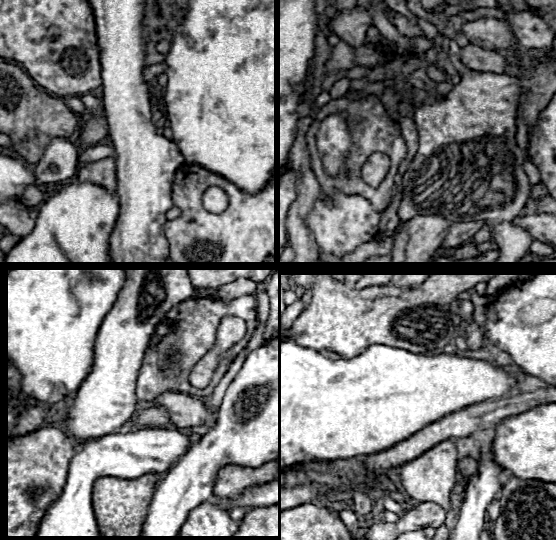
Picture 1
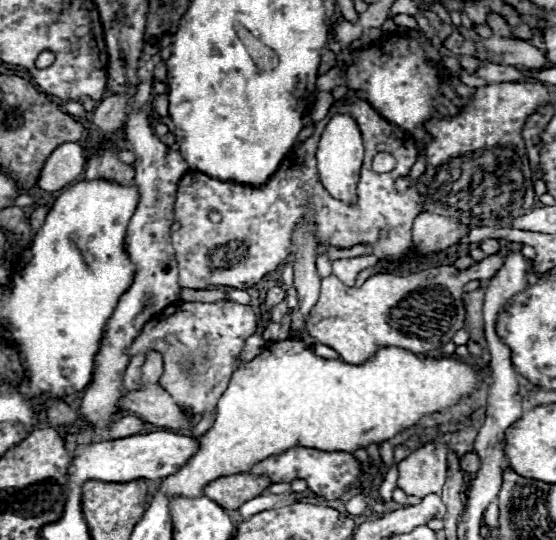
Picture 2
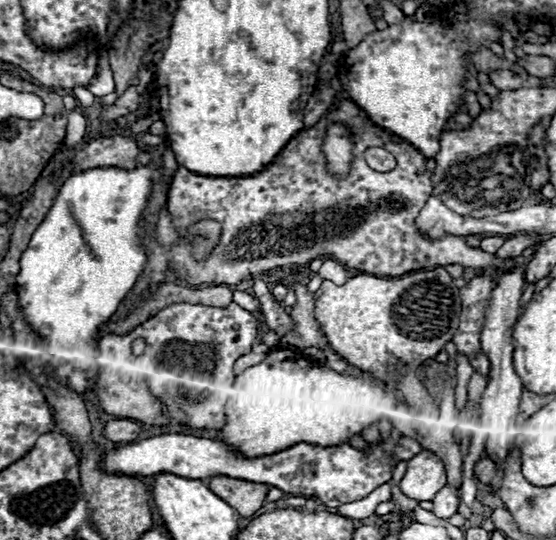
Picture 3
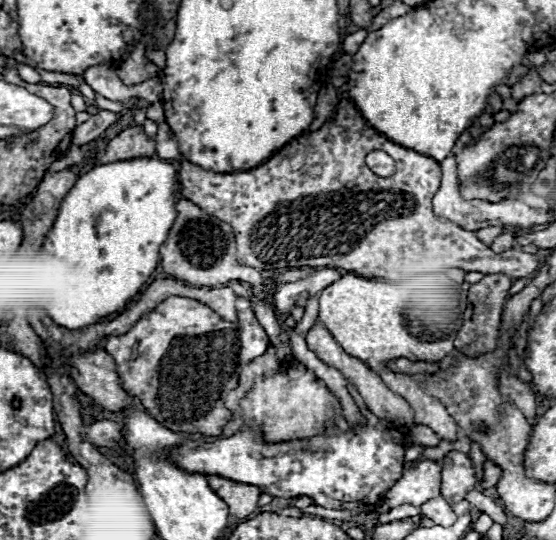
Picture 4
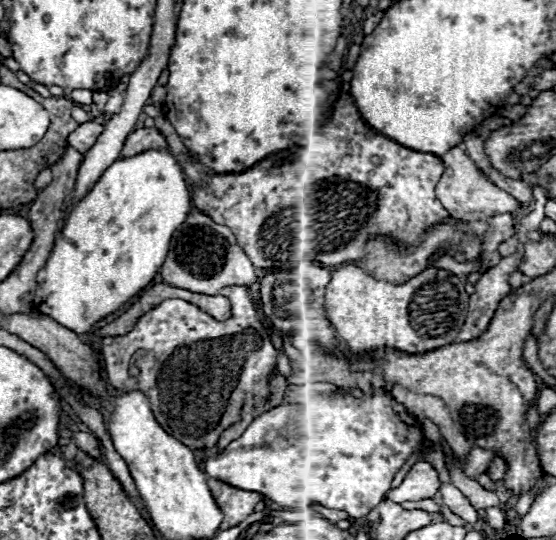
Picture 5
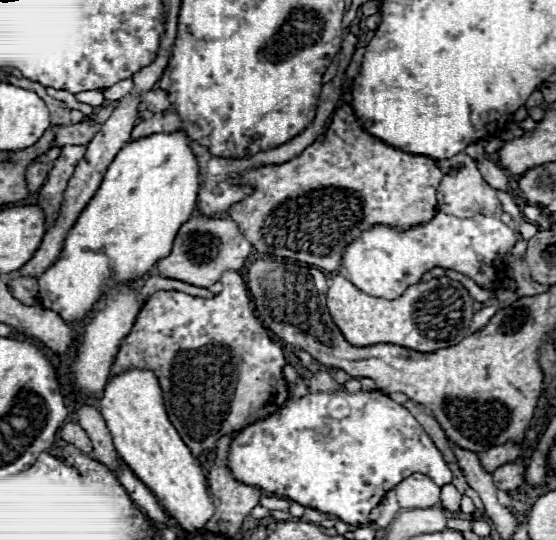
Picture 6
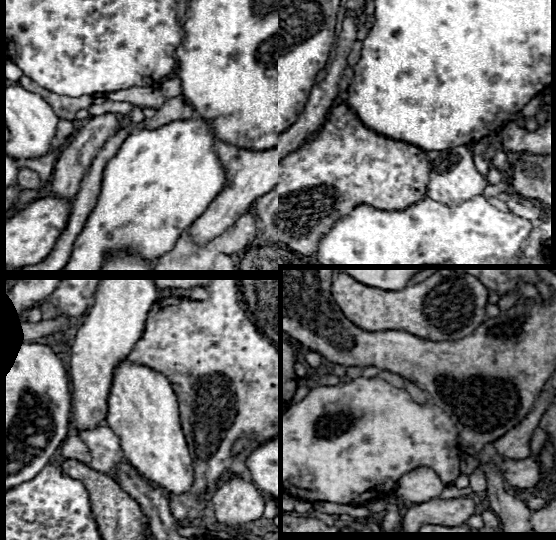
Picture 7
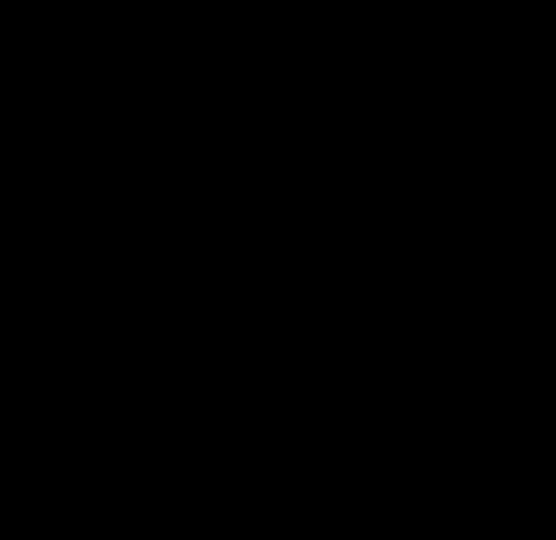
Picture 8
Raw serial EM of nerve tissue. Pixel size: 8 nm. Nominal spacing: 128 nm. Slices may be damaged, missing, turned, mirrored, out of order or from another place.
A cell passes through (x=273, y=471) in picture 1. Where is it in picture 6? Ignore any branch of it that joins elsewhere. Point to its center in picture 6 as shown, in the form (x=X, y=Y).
(x=234, y=500)

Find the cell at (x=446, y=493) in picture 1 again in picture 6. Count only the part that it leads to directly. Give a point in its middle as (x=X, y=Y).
(x=418, y=492)

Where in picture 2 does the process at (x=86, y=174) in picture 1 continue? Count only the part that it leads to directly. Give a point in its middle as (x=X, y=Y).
(x=105, y=166)

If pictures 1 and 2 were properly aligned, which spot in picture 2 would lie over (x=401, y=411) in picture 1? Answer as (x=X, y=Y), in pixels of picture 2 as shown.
(x=398, y=407)

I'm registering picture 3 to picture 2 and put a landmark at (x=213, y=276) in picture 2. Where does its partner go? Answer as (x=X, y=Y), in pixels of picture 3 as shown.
(x=209, y=275)

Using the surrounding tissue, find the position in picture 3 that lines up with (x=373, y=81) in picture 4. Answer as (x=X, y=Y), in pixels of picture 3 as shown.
(x=369, y=80)

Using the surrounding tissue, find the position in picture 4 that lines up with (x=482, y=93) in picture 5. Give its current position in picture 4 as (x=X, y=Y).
(x=482, y=98)

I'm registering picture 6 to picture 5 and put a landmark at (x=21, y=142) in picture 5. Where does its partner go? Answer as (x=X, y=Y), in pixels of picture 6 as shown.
(x=21, y=137)

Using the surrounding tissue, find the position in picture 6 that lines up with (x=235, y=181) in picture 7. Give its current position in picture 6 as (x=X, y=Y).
(x=230, y=182)

